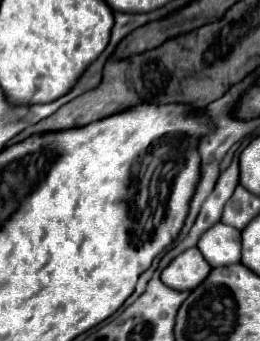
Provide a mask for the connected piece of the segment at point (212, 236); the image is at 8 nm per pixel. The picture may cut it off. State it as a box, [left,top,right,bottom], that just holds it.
[198,223,242,267]

